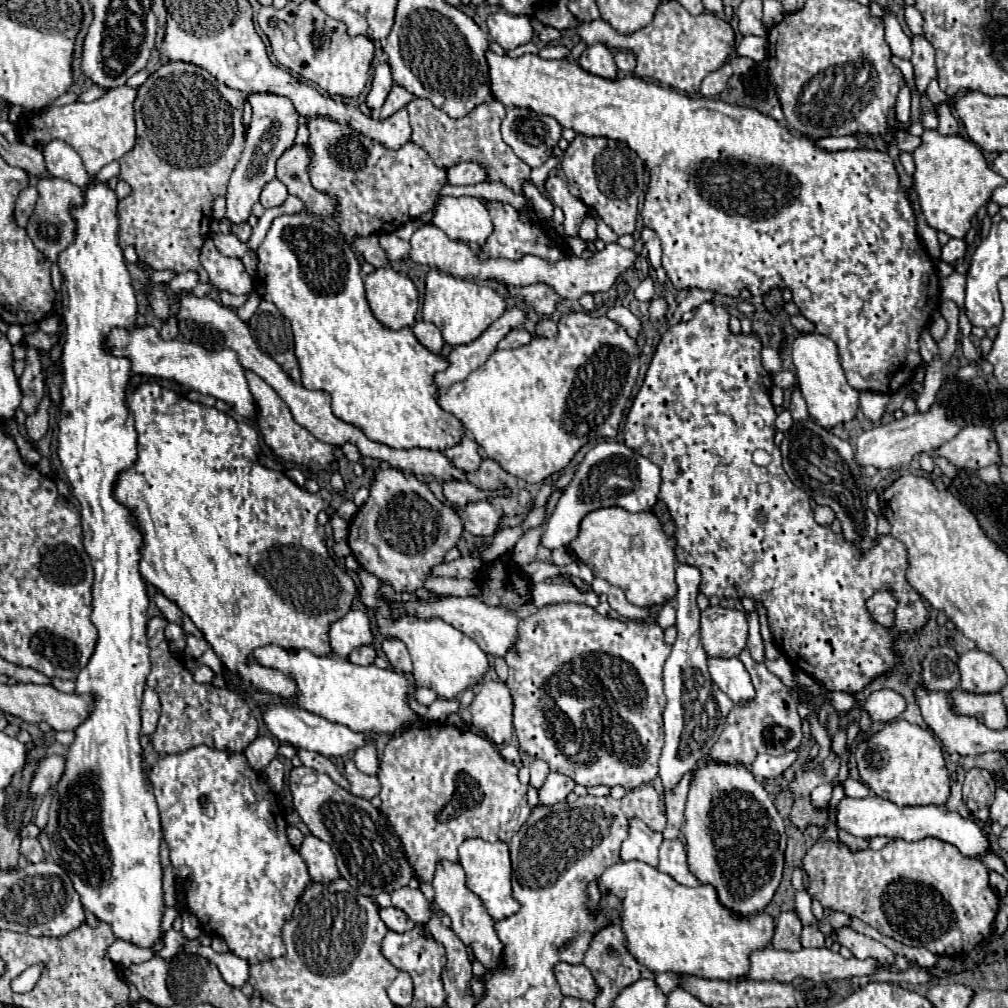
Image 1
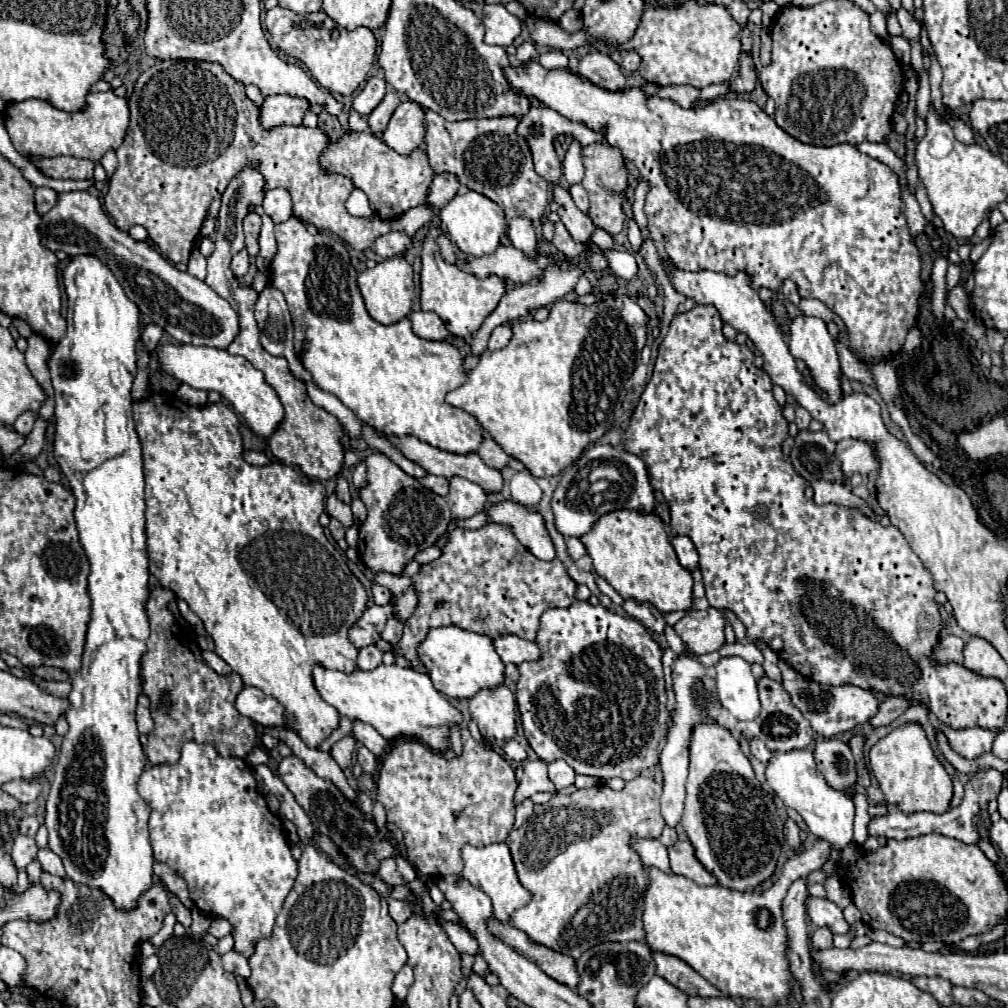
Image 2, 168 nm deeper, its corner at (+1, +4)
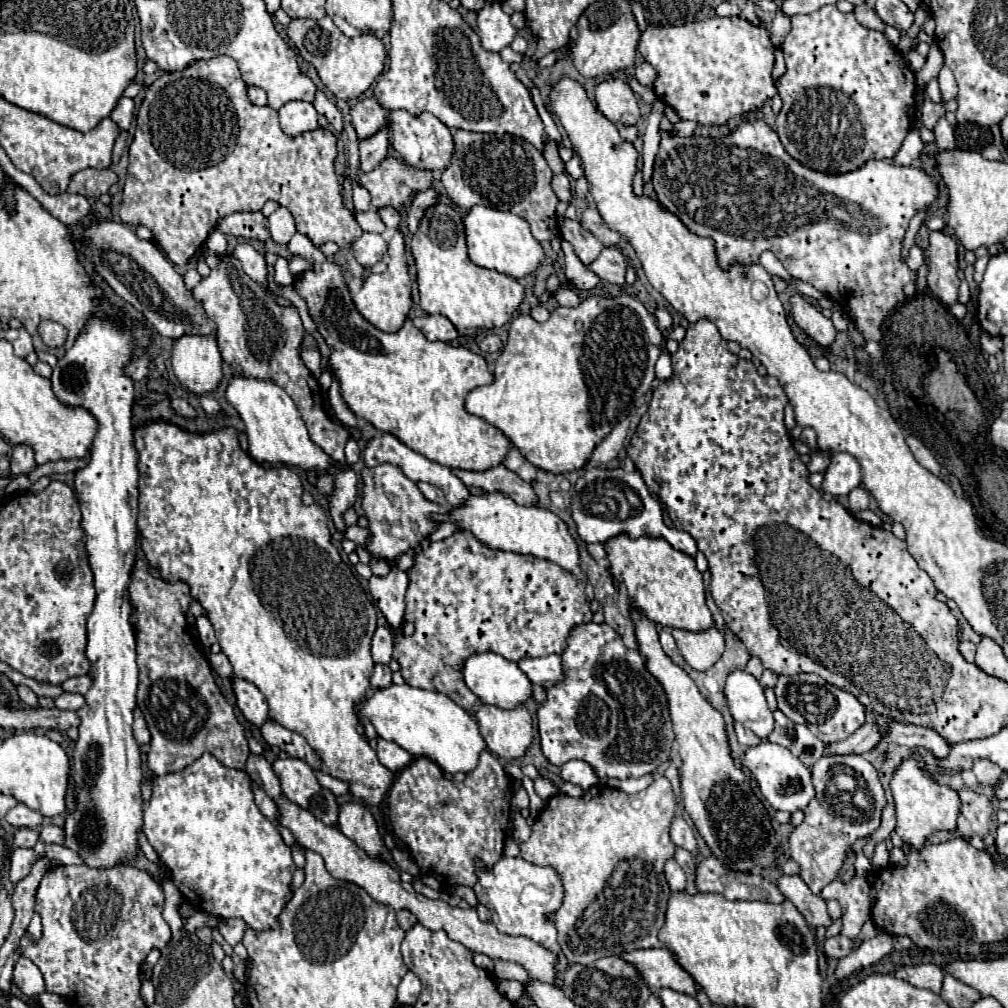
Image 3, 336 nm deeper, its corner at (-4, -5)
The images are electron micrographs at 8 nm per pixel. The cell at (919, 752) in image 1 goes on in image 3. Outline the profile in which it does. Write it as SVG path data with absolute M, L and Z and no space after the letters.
M913 753L911 757L903 759L889 783L897 809L895 833L913 849L921 849L925 837L935 829L955 829L955 821L961 809L961 799L957 791L949 785L937 783L931 775L927 775L927 771L923 771L921 767L921 761L923 757L919 753Z

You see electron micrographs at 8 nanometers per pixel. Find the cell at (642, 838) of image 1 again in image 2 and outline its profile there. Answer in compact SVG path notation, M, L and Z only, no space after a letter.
M634 838L632 840L634 850L640 854L644 866L650 868L660 868L664 872L672 872L670 870L670 862L668 862L668 850L658 842L658 840L642 840L642 838Z

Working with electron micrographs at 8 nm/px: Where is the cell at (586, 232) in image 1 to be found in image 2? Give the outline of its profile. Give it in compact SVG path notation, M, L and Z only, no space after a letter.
M572 184L570 186L570 196L574 200L574 204L582 210L582 212L588 212L588 194L584 190L582 184Z

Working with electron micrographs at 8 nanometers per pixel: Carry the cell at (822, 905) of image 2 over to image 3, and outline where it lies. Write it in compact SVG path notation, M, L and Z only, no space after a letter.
M783 875L777 881L777 887L797 907L797 911L805 917L809 927L817 929L817 927L831 927L833 925L833 919L827 911L825 901L819 895L813 895L801 877Z

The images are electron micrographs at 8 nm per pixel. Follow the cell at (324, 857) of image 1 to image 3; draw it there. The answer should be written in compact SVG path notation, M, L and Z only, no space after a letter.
M249 755L245 771L247 771L247 775L253 779L253 783L257 783L259 787L263 787L263 791L265 791L273 801L279 801L279 799L281 799L283 791L281 791L279 779L277 779L277 775L273 773L271 765L265 761L265 757L253 757L253 755Z

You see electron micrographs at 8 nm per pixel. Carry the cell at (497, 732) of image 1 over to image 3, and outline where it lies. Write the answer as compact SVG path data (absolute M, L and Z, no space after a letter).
M481 705L475 713L479 731L489 747L503 759L523 757L533 739L533 721L523 705L517 705L511 711Z

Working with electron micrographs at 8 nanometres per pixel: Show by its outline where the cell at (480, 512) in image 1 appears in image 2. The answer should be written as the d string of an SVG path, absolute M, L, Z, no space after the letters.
M452 476L448 478L450 492L448 492L448 506L454 518L470 518L476 512L482 512L486 504L486 492L466 478Z

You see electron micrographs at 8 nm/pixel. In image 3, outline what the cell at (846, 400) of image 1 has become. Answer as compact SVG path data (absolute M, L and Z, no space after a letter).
M793 295L791 297L791 307L793 307L793 319L795 323L821 347L821 349L829 349L835 343L837 331L831 323L831 319L823 317L821 311L807 303L805 297L801 295Z

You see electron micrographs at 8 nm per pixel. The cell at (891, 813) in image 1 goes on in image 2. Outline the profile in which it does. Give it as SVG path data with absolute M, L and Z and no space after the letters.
M772 750L772 758L766 762L766 782L774 790L774 794L788 806L794 808L804 822L808 824L810 832L818 838L828 840L834 846L832 860L838 862L840 850L850 844L852 838L852 820L854 820L854 802L852 798L836 792L826 784L822 774L816 768L812 750Z

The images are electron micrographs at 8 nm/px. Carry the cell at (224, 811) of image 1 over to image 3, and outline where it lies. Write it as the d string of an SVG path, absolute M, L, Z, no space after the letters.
M205 753L177 773L153 777L143 833L193 909L217 919L243 919L255 931L279 927L279 915L291 899L295 865L291 849L255 805L245 771L229 769Z

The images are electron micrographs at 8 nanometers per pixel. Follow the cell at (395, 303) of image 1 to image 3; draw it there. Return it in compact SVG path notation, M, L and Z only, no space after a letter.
M401 229L395 231L395 235L389 241L389 257L391 261L387 263L387 271L381 275L369 275L357 295L353 295L355 307L361 311L361 315L373 323L377 329L385 333L395 333L403 327L407 313L413 305L411 299L411 277L407 269L407 247L405 247L405 233Z

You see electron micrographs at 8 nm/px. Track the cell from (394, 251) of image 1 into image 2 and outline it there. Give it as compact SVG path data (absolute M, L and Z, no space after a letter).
M354 190L346 202L346 208L352 216L364 216L364 218L372 218L374 212L370 210L370 204L368 204L368 198L362 190Z

